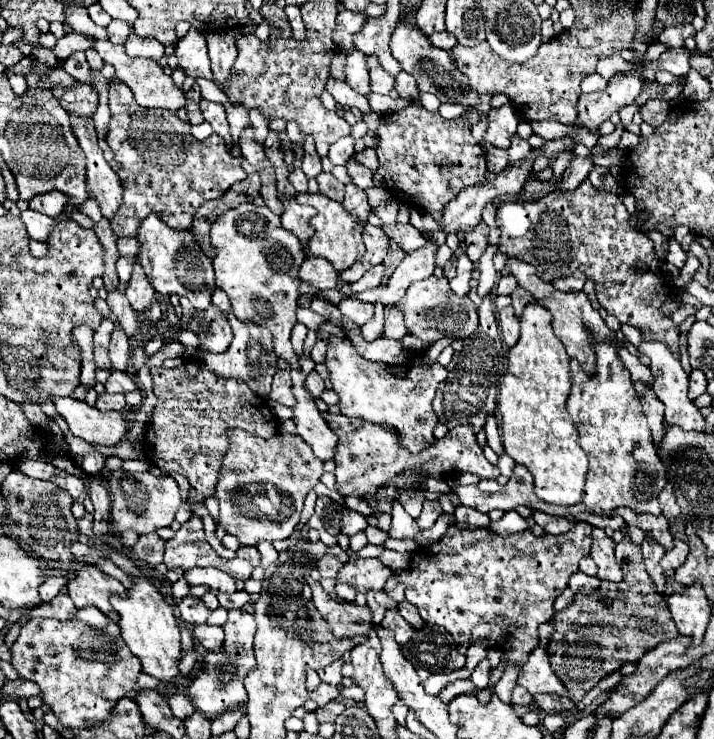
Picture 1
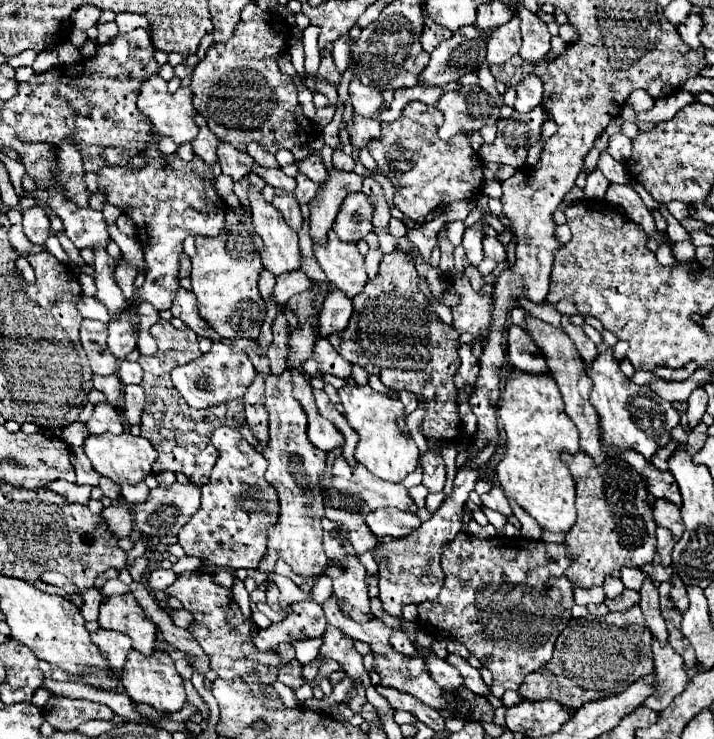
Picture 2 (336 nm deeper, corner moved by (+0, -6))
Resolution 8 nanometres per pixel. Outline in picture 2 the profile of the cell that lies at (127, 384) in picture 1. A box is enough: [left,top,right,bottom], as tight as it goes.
[93,374,121,404]

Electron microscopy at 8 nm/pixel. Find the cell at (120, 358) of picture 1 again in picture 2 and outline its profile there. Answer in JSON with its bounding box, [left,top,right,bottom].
[125,384,145,424]

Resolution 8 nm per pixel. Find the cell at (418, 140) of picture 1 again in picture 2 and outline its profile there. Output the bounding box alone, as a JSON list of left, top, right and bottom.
[369,102,483,222]

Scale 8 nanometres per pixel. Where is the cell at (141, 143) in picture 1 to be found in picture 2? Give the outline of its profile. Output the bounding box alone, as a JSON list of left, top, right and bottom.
[99,134,225,312]

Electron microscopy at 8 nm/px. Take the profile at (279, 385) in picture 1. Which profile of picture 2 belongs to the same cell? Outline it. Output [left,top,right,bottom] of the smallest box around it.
[267,312,287,376]

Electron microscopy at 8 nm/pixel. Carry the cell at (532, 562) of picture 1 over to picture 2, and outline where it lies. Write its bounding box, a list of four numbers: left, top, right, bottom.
[419,532,573,698]

